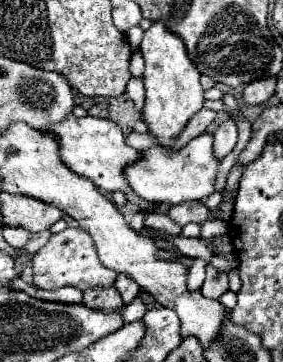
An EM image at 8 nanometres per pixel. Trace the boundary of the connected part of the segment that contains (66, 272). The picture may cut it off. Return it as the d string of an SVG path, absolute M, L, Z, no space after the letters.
M65 228L59 234L53 234L35 256L33 256L33 276L35 286L43 290L57 290L63 286L75 286L81 290L97 286L113 286L117 274L101 264L95 252L93 240L81 228Z

